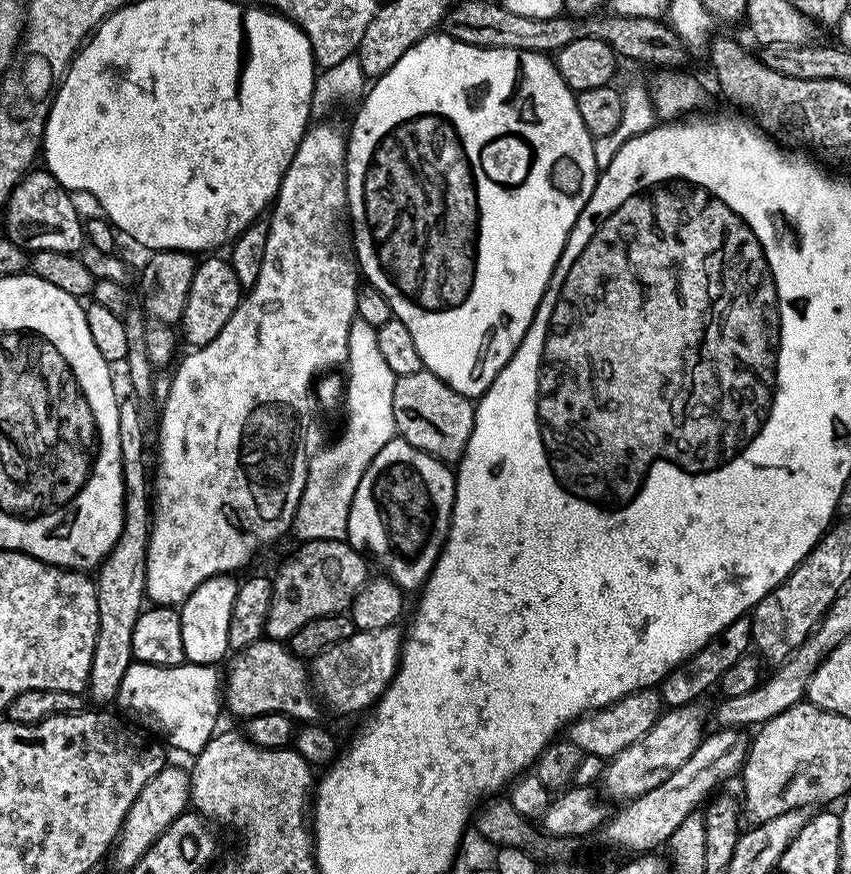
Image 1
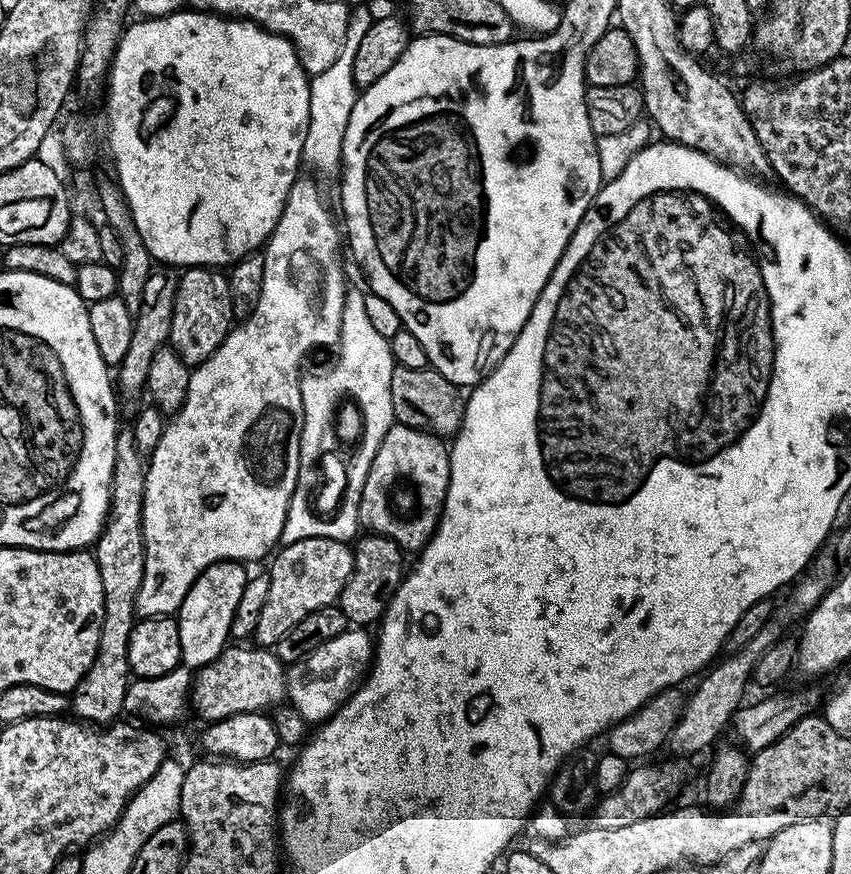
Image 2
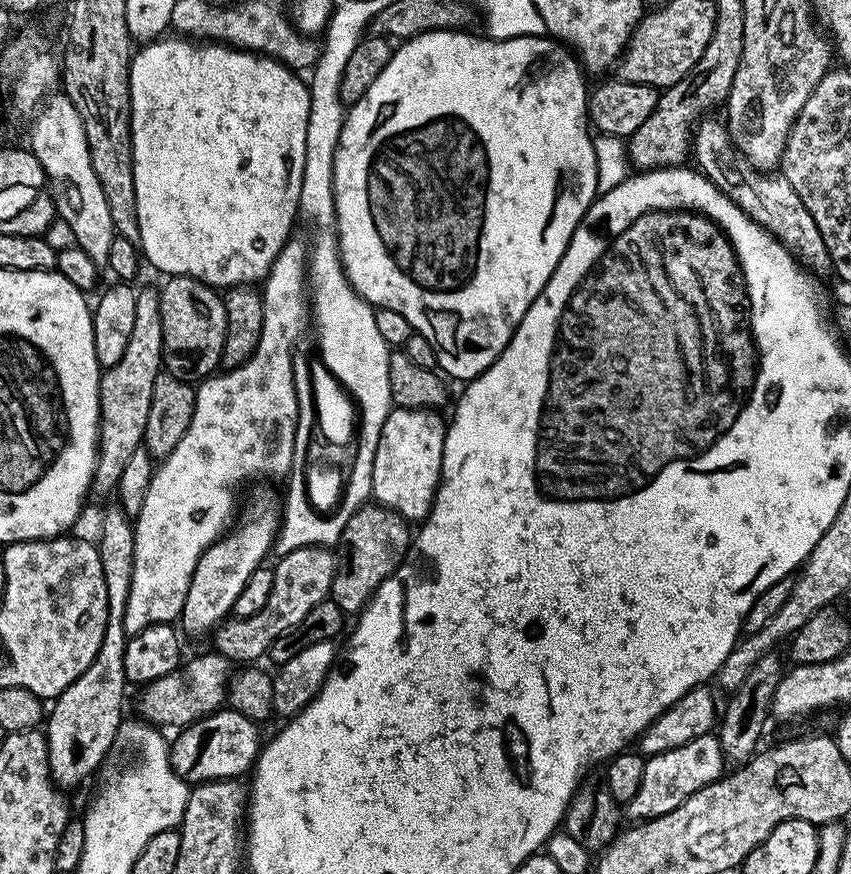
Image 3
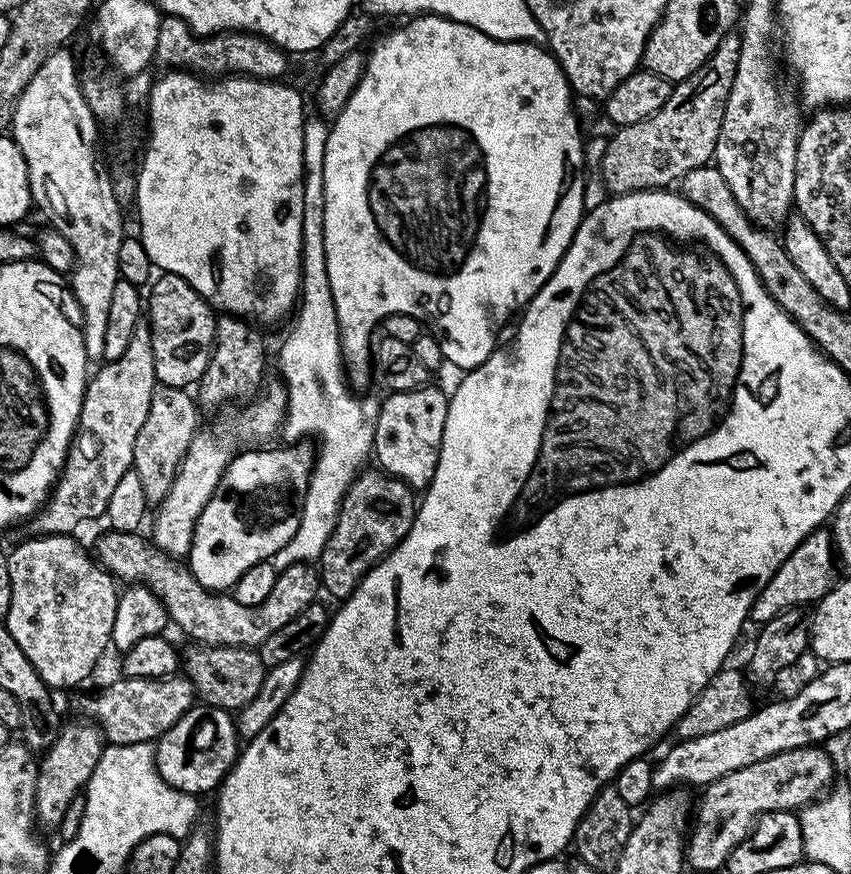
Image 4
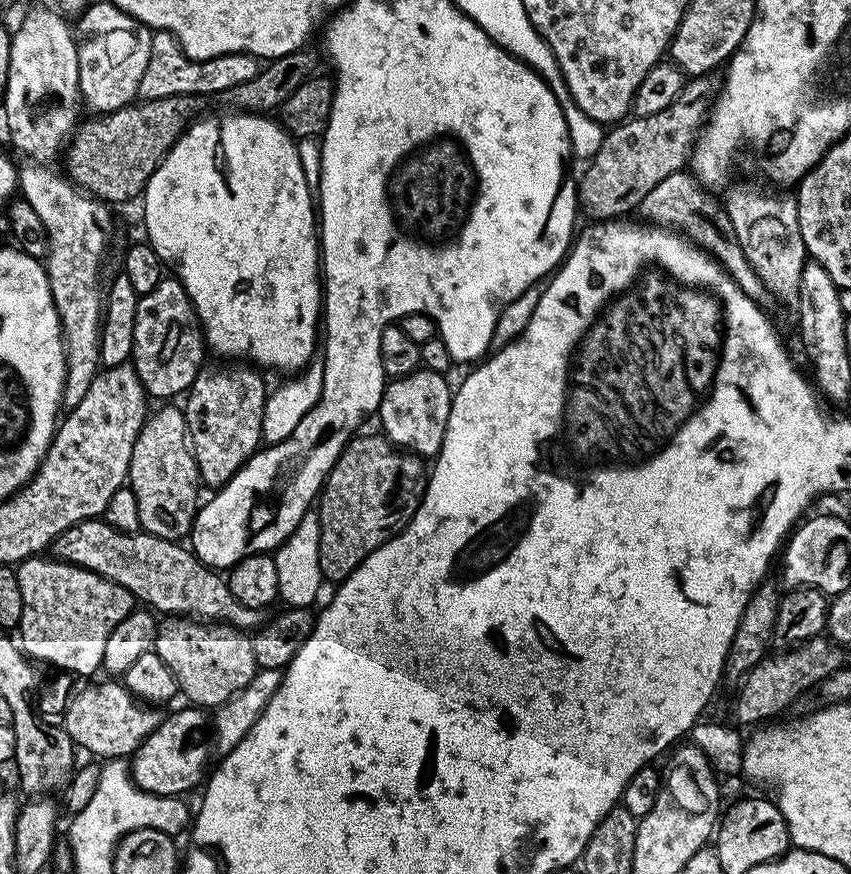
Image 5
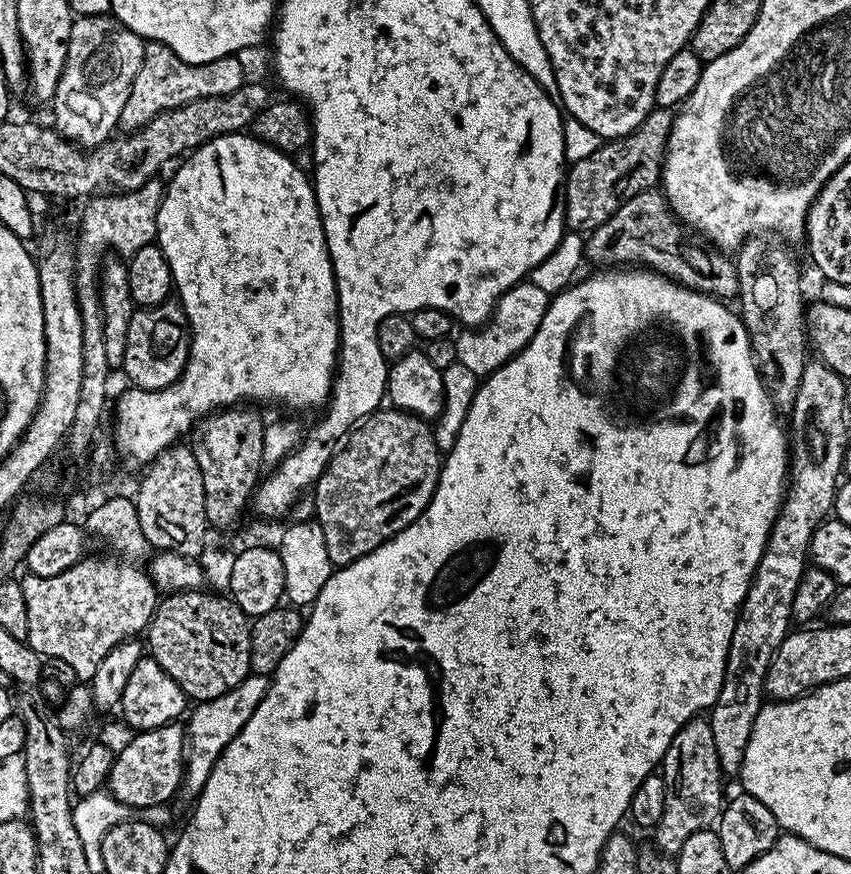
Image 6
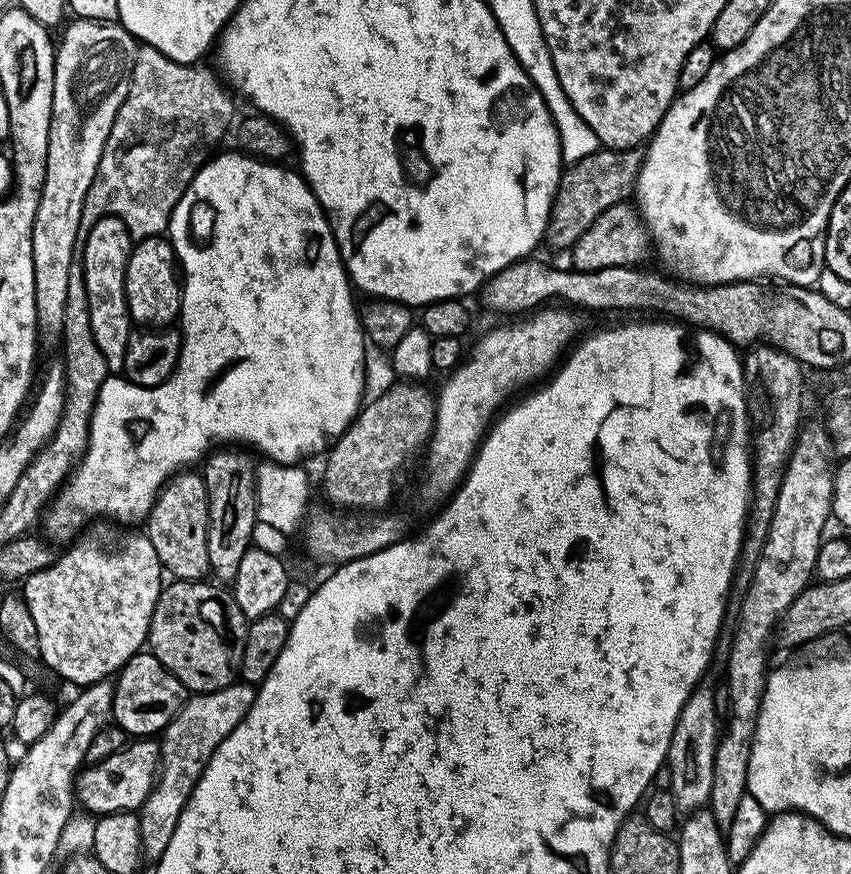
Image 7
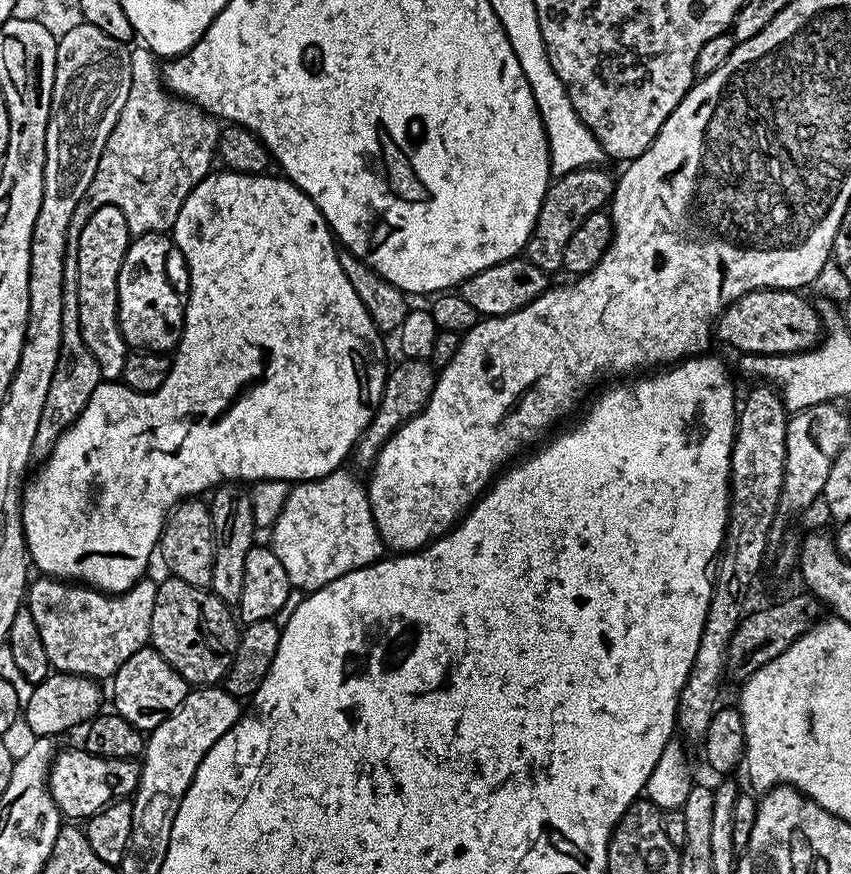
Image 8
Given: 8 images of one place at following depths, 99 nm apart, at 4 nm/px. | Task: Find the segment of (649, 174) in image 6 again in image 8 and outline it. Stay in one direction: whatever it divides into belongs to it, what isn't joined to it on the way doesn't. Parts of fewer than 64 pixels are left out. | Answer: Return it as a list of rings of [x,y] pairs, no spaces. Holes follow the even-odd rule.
[[[604,166],[579,168],[565,176],[555,177],[542,198],[534,230],[528,239],[526,259],[547,274],[559,273],[564,266],[566,242],[570,242],[574,230],[578,230],[590,214],[601,211],[609,203],[613,187],[614,176]]]

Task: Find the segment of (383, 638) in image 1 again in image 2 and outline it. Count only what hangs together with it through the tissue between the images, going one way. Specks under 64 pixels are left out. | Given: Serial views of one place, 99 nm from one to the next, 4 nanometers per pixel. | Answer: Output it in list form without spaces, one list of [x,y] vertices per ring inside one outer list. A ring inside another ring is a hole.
[[[349,627],[347,632],[338,634],[338,638],[322,642],[318,650],[310,650],[306,658],[298,658],[298,662],[287,665],[287,703],[302,714],[302,718],[306,718],[309,726],[319,726],[329,720],[350,699],[369,671],[374,655],[374,640],[364,632],[367,631],[363,627]]]

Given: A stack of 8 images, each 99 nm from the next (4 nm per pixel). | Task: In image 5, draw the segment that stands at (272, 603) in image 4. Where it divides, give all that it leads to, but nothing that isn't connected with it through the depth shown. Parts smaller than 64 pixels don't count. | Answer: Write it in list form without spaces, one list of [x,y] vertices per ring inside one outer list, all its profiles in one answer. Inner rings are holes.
[[[104,518],[83,520],[70,526],[70,530],[62,530],[50,552],[65,564],[85,568],[122,586],[139,603],[140,600],[144,603],[141,605],[157,613],[164,612],[160,614],[223,622],[241,630],[255,630],[266,620],[261,609],[242,606],[230,594],[227,579],[217,569],[204,565],[183,543],[163,540],[143,530],[123,532]]]

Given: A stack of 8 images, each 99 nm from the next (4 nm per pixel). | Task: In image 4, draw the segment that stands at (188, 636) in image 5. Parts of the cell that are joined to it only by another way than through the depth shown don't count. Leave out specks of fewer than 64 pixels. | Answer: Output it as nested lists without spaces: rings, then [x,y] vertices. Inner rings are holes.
[[[192,646],[192,649],[188,653],[184,652],[182,656],[183,675],[193,684],[195,691],[216,708],[245,708],[256,697],[258,690],[262,690],[265,671],[259,651],[250,648]]]

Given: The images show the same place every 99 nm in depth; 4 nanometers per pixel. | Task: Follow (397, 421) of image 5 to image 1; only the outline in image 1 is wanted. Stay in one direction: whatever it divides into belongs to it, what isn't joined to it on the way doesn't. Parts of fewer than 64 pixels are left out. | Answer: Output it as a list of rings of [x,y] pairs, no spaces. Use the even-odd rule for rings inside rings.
[[[393,438],[386,442],[386,446],[382,446],[382,450],[378,450],[378,454],[374,454],[370,466],[366,467],[358,482],[358,490],[354,490],[354,502],[350,502],[346,543],[356,552],[369,557],[376,556],[377,562],[384,567],[381,568],[383,575],[390,577],[398,587],[405,590],[423,589],[428,575],[434,570],[440,551],[444,549],[455,497],[456,477],[445,461],[436,460],[430,454],[410,446],[410,442]]]

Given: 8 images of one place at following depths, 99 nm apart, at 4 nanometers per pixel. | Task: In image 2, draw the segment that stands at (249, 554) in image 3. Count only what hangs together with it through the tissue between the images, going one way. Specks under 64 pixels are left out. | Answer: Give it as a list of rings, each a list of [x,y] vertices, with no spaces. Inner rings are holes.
[[[218,560],[206,570],[190,586],[186,598],[182,602],[176,625],[180,631],[183,667],[197,670],[213,663],[230,640],[230,622],[234,618],[234,610],[242,599],[242,590],[246,590],[246,582],[250,575],[243,563],[234,560]]]

